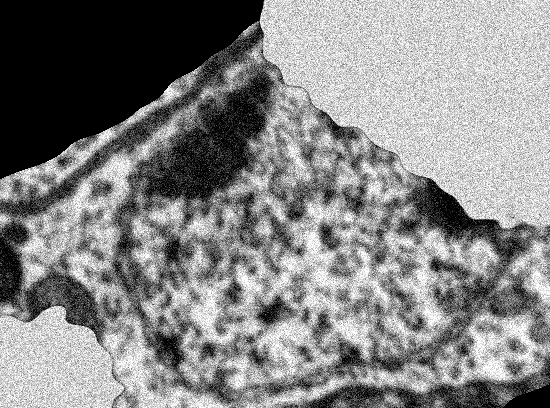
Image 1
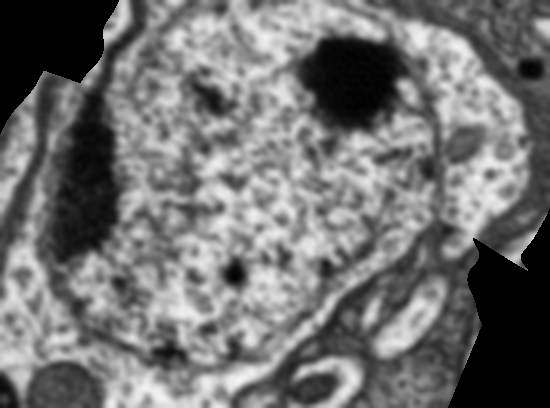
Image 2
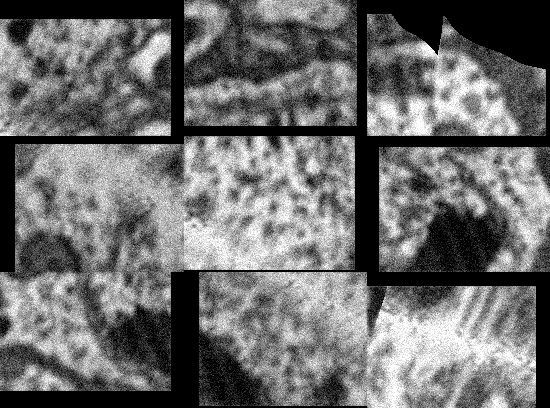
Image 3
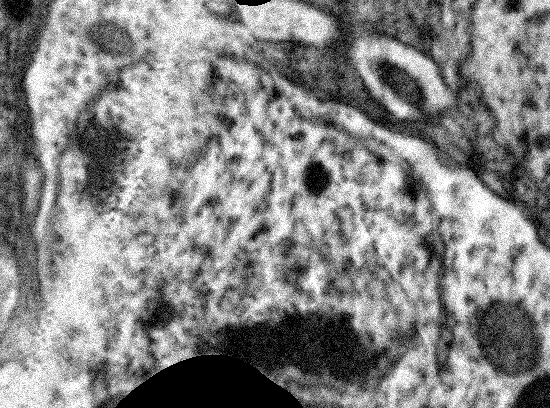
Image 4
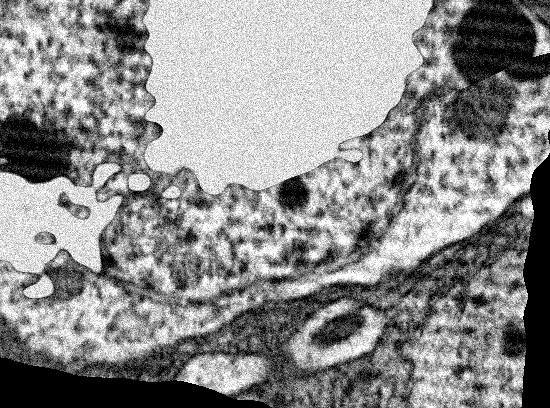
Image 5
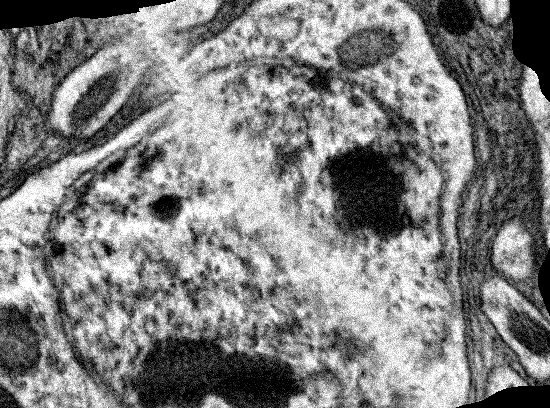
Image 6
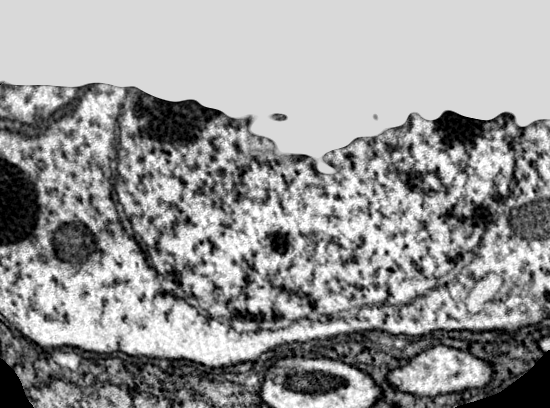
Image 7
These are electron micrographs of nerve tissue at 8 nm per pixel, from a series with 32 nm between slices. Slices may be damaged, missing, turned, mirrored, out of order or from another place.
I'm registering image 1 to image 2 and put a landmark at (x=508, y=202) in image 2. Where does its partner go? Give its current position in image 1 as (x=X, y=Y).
(x=511, y=378)

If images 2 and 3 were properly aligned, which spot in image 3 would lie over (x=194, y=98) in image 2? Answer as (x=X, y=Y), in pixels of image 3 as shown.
(x=322, y=401)

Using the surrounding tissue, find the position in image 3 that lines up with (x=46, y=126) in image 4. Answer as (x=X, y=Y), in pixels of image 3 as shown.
(x=535, y=233)

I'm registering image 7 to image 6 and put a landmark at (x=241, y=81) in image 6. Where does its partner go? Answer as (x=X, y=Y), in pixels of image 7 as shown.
(x=421, y=272)

